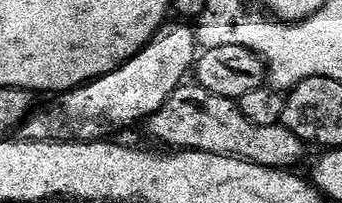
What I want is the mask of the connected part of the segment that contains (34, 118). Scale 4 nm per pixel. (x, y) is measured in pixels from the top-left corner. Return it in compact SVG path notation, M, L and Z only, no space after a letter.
M167 20L162 27L150 37L149 42L128 59L121 62L115 70L109 70L107 74L101 74L91 82L83 82L81 86L73 87L61 95L62 103L51 110L39 109L31 113L20 127L23 139L34 144L52 142L55 140L73 140L75 142L96 142L105 139L113 130L122 130L125 126L134 126L137 122L145 123L153 114L160 112L164 104L176 92L176 88L187 81L186 73L193 71L196 59L200 53L198 35L195 27L189 21Z

